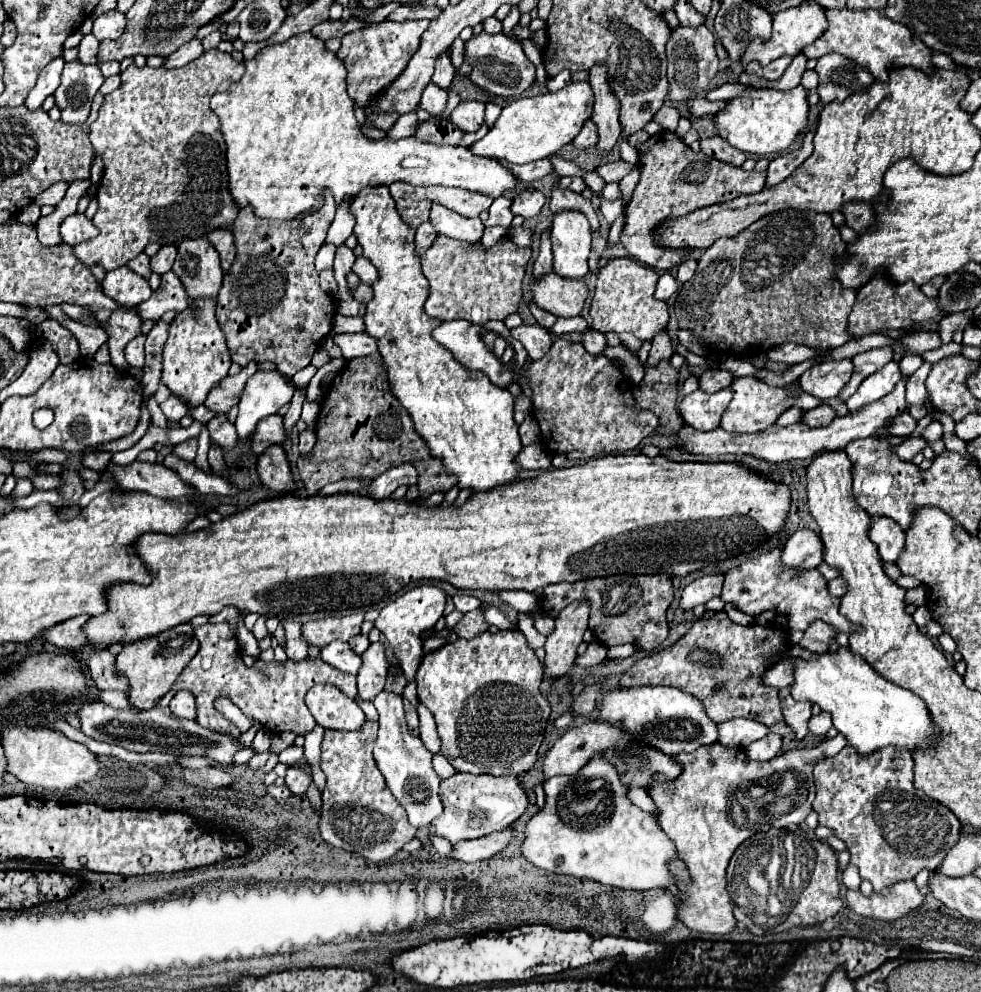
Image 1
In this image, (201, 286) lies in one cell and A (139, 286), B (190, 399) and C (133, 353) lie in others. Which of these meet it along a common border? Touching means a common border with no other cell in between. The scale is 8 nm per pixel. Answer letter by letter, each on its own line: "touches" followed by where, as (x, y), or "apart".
A: apart
B: touches (207, 298)
C: apart

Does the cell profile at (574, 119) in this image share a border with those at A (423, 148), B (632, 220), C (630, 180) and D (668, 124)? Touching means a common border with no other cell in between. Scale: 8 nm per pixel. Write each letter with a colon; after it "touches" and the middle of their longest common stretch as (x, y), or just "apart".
A: touches (485, 156)
B: apart
C: apart
D: apart

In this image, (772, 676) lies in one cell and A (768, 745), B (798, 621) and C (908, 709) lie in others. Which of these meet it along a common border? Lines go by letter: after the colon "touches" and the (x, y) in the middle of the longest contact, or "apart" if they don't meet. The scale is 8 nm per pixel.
A: apart
B: apart
C: touches (793, 672)

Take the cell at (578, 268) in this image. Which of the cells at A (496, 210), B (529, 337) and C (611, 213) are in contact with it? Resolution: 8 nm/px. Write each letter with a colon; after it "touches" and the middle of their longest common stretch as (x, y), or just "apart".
A: apart
B: apart
C: apart

